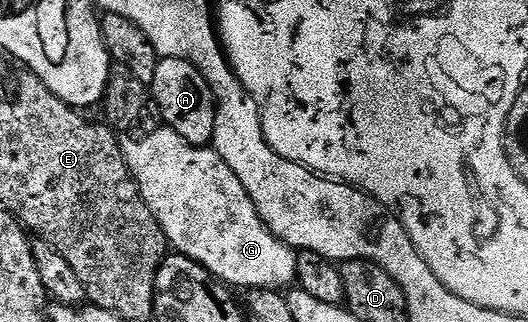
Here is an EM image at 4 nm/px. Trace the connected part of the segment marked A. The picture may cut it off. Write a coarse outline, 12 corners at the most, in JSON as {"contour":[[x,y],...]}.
{"contour":[[159,59],[148,87],[161,122],[194,147],[213,140],[214,94],[193,65]]}

